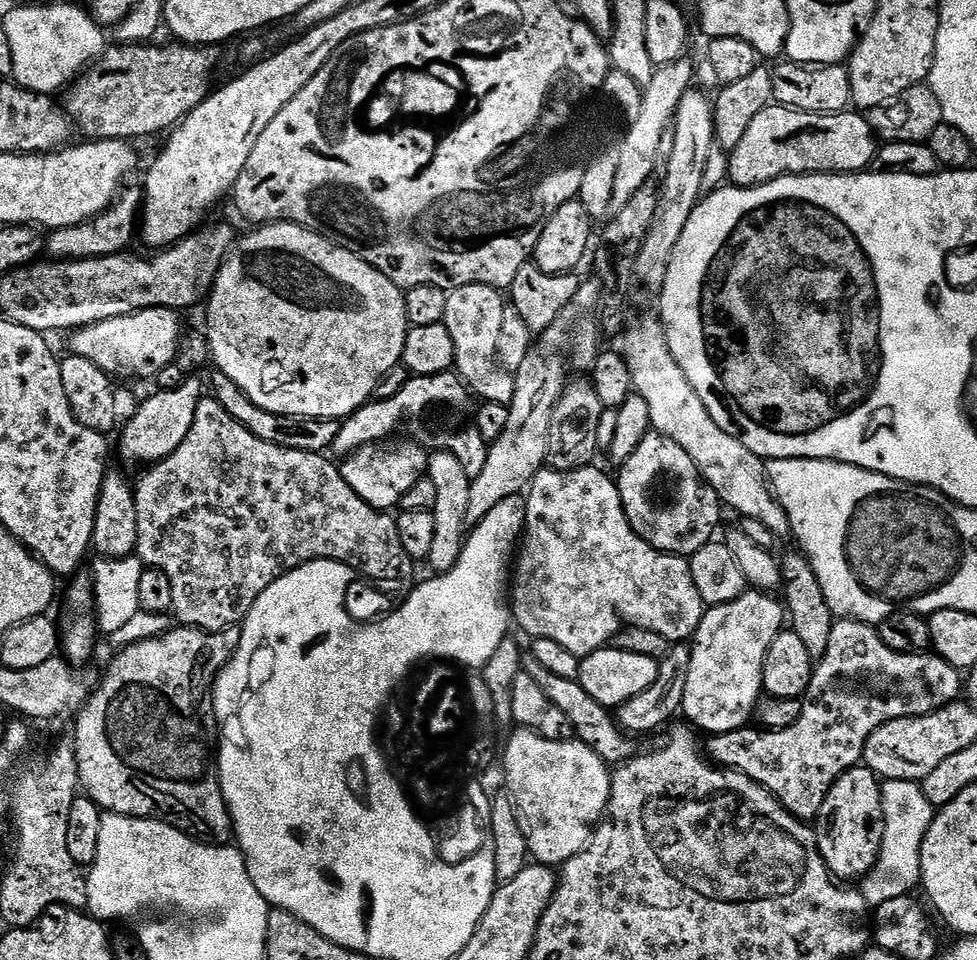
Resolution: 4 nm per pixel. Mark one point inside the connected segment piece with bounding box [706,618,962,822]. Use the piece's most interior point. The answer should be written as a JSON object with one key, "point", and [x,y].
{"point":[859,684]}

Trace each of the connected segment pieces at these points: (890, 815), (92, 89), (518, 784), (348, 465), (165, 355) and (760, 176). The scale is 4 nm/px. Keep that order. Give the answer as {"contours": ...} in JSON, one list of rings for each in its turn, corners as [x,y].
{"contours":[[[[886,780],[880,789],[884,807],[884,841],[876,865],[862,881],[864,901],[873,909],[882,902],[909,895],[912,887],[921,883],[920,851],[922,842],[932,825],[934,809],[926,798],[923,787],[914,780]]],[[[172,42],[169,48],[155,48],[155,43],[120,44],[109,47],[104,55],[91,65],[67,89],[68,97],[62,107],[77,129],[92,140],[135,141],[135,136],[152,136],[155,132],[167,133],[176,127],[185,116],[199,106],[209,92],[213,91],[212,79],[216,76],[216,56],[211,47],[193,46]]],[[[527,730],[513,731],[511,738],[502,751],[504,757],[504,780],[506,791],[512,797],[522,834],[526,834],[528,850],[533,861],[549,866],[562,866],[574,854],[578,854],[586,845],[590,829],[604,819],[608,808],[612,772],[590,746],[581,740],[571,739],[562,742],[550,742],[538,734]]],[[[392,438],[378,444],[363,444],[339,465],[340,473],[344,475],[346,482],[350,482],[350,490],[354,490],[354,494],[358,494],[358,498],[362,498],[370,506],[381,510],[395,509],[406,490],[410,490],[414,482],[422,479],[427,467],[428,456],[425,449],[404,438]]],[[[147,308],[133,316],[106,318],[97,324],[75,329],[67,337],[67,351],[94,362],[94,366],[113,378],[132,375],[155,378],[166,366],[177,363],[182,348],[180,316],[174,308]]],[[[770,106],[750,122],[742,142],[727,153],[728,180],[737,188],[756,188],[783,176],[809,174],[859,174],[875,161],[878,137],[868,125],[867,115],[856,110],[847,112],[800,112],[797,108]]]]}

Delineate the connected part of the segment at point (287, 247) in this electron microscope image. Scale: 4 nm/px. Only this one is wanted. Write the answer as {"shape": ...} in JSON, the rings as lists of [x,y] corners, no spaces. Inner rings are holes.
{"shape":[[[277,222],[257,227],[252,231],[256,232],[250,233],[249,236],[241,235],[232,251],[224,257],[206,300],[206,304],[208,303],[206,339],[211,363],[213,365],[216,363],[215,367],[222,374],[226,374],[230,382],[235,382],[246,394],[246,398],[254,402],[254,406],[262,406],[262,410],[270,410],[270,414],[343,421],[353,412],[357,412],[363,404],[369,403],[376,395],[378,382],[382,382],[382,378],[390,374],[390,370],[394,370],[396,364],[403,361],[406,334],[410,327],[406,318],[404,292],[394,282],[390,282],[386,274],[382,274],[342,245],[333,244],[327,236],[313,232],[311,228],[304,228],[301,224]]]}

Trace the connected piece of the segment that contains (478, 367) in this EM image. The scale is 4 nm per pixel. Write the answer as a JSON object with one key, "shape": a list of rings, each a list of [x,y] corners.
{"shape":[[[481,284],[451,289],[443,324],[446,330],[450,330],[450,338],[454,338],[455,371],[473,397],[484,402],[509,405],[514,398],[515,378],[513,373],[500,367],[496,358],[498,334],[502,334],[502,314],[506,307],[505,297],[503,300],[500,296],[503,296],[501,289]]]}

